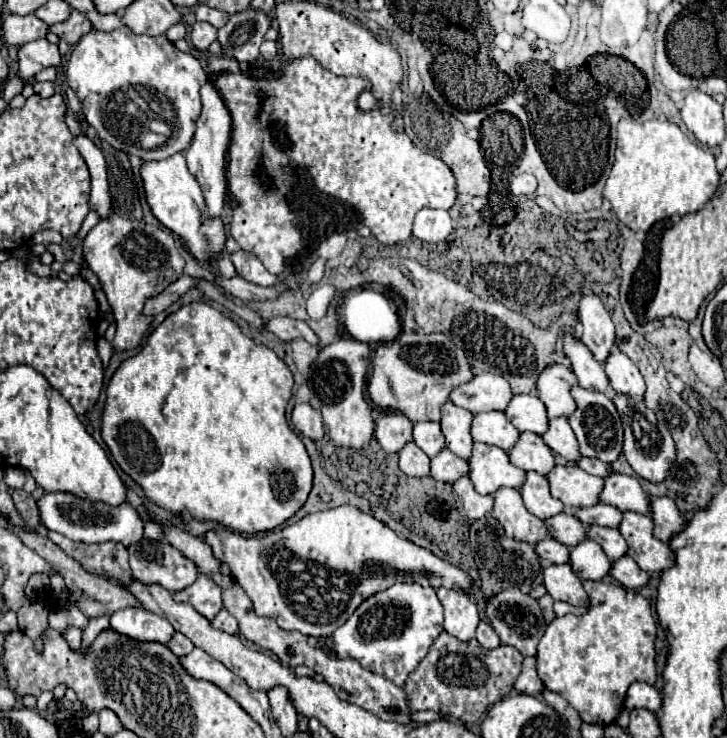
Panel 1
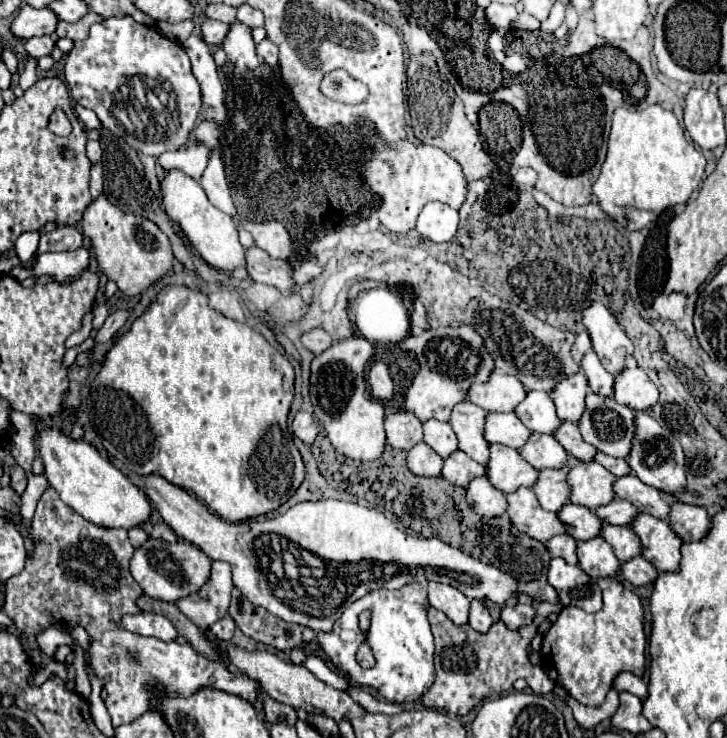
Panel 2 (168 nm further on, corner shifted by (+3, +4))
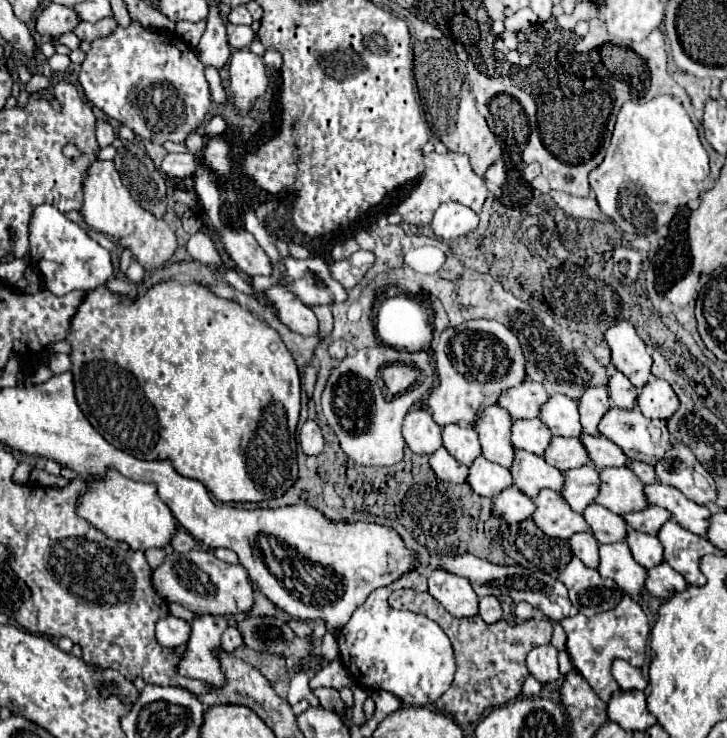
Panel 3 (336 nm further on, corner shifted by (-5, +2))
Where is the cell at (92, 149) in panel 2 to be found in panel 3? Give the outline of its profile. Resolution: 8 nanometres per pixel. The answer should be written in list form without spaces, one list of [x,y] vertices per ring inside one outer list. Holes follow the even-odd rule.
[[[98,118],[98,120],[96,120],[96,138],[98,138],[100,148],[104,148],[104,146],[108,146],[108,144],[114,142],[114,138],[116,138],[116,128],[114,128],[110,122]]]

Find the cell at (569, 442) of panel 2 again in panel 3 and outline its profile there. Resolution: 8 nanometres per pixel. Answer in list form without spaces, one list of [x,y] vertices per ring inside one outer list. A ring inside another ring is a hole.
[[[582,434],[580,438],[582,438],[582,442],[588,450],[590,460],[596,464],[598,470],[610,468],[610,466],[628,466],[630,458],[612,440],[604,438],[604,436],[592,438],[592,436],[586,436],[586,434]]]

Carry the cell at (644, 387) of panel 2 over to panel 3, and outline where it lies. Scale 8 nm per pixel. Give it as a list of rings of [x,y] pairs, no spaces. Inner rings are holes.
[[[650,378],[650,382],[640,390],[638,408],[646,418],[668,420],[674,416],[678,406],[678,396],[666,380]]]

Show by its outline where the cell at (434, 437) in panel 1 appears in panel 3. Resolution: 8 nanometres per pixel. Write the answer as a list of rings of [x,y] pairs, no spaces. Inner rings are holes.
[[[448,424],[442,428],[442,438],[444,438],[444,448],[460,464],[470,466],[482,454],[478,432],[474,428],[462,428],[456,424]]]

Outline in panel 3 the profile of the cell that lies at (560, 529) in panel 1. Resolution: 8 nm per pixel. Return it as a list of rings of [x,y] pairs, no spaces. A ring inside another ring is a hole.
[[[592,504],[588,506],[588,510],[584,512],[586,522],[590,524],[596,540],[600,544],[612,544],[612,542],[622,542],[628,534],[628,524],[622,516],[610,512],[608,508],[600,506],[600,504]]]

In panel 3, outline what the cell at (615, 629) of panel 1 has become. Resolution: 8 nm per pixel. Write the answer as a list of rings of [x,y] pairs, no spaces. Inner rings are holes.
[[[624,594],[620,604],[608,612],[596,614],[592,618],[576,614],[576,616],[564,618],[560,624],[568,636],[566,650],[574,662],[574,668],[588,680],[588,684],[596,690],[596,694],[604,702],[608,702],[612,692],[616,692],[620,688],[610,672],[612,660],[624,658],[626,662],[630,662],[636,668],[640,668],[644,664],[650,624],[648,624],[644,610],[640,608],[640,604],[634,602],[628,594]]]

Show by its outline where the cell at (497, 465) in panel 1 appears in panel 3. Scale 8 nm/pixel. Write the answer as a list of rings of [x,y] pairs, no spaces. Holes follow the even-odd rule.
[[[516,450],[510,472],[516,488],[530,498],[538,496],[542,488],[550,488],[550,490],[564,488],[564,474],[558,468],[546,464],[542,456],[530,454],[526,450]]]

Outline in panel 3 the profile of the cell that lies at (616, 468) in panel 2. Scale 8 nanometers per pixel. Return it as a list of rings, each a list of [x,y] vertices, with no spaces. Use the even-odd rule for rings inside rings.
[[[632,460],[630,462],[630,466],[628,466],[644,484],[654,484],[654,482],[658,482],[656,480],[656,472],[654,472],[654,468],[650,466],[650,464],[644,464],[644,462],[636,462],[636,460]]]

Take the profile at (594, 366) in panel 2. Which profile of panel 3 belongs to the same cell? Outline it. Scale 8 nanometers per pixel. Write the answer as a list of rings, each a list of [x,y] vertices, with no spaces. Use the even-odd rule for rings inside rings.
[[[614,372],[610,376],[610,384],[608,384],[608,392],[610,392],[610,400],[616,408],[622,410],[632,410],[636,406],[638,400],[638,388],[632,386],[632,382],[622,374],[622,372]]]

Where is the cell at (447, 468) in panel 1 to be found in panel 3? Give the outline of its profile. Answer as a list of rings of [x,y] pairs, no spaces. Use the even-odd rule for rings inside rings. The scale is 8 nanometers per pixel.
[[[480,456],[470,466],[468,484],[472,486],[472,490],[476,494],[486,496],[486,498],[494,498],[502,490],[512,488],[514,480],[512,480],[512,474],[510,474],[508,468],[504,468],[500,464],[494,464],[494,462],[486,460],[484,456]]]

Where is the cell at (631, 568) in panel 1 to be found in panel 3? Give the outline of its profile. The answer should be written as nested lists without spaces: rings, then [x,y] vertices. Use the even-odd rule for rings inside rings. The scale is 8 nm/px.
[[[662,562],[658,566],[654,566],[652,570],[648,570],[648,578],[646,578],[646,590],[662,600],[668,600],[670,596],[674,596],[676,592],[682,592],[688,588],[688,582],[684,580],[682,574],[678,574],[668,562]]]

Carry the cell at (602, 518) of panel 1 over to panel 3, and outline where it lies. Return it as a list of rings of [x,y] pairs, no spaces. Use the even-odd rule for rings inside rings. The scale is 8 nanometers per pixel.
[[[648,506],[642,512],[632,512],[626,514],[624,520],[628,522],[630,528],[646,534],[658,534],[658,530],[664,526],[664,522],[672,520],[672,514],[660,506]]]

